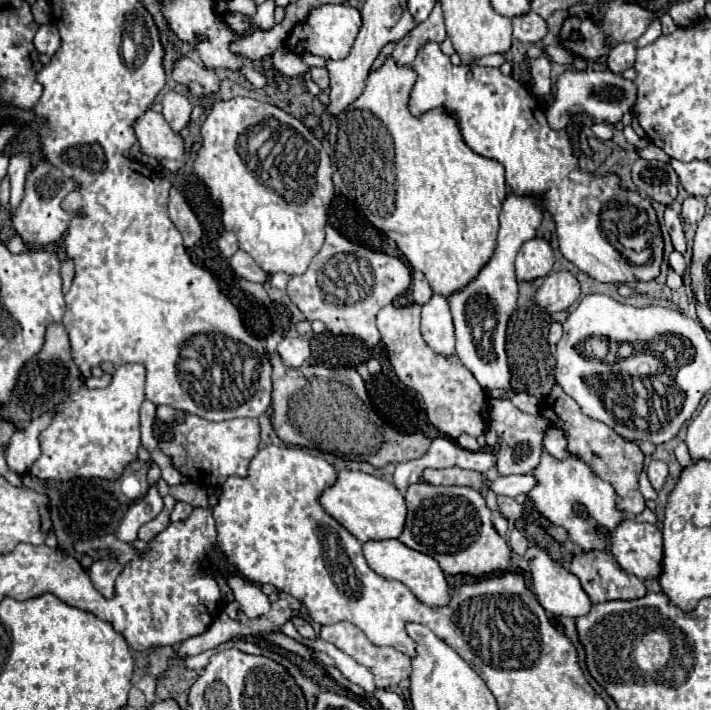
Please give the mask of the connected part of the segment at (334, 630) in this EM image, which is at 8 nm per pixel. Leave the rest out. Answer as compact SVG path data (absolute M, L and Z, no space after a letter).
M338 622L338 624L330 624L330 626L320 626L320 624L314 624L314 632L318 638L334 644L340 652L352 656L358 664L366 666L372 674L374 674L374 682L378 688L394 688L400 680L408 678L410 676L410 658L394 648L380 648L380 646L374 646L366 634L362 630L358 630L354 624L350 622Z

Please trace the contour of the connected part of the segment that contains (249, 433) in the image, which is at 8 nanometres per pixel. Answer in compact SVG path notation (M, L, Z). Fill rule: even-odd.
M186 414L186 420L182 424L174 424L170 430L174 432L174 440L162 440L162 452L172 458L172 464L176 470L180 470L180 474L188 476L200 486L220 488L228 476L246 476L248 462L258 452L260 442L260 426L256 418L210 422L200 416Z

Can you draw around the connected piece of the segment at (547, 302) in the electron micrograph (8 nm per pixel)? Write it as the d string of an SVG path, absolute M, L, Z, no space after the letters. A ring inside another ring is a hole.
M552 272L544 278L536 292L536 302L542 310L554 314L560 310L568 310L580 298L580 284L576 276L570 272Z

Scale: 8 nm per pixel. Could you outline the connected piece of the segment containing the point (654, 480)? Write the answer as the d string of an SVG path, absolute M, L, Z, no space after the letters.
M652 460L646 468L646 474L648 474L648 480L652 484L654 490L662 490L666 478L668 478L668 466L660 460Z

